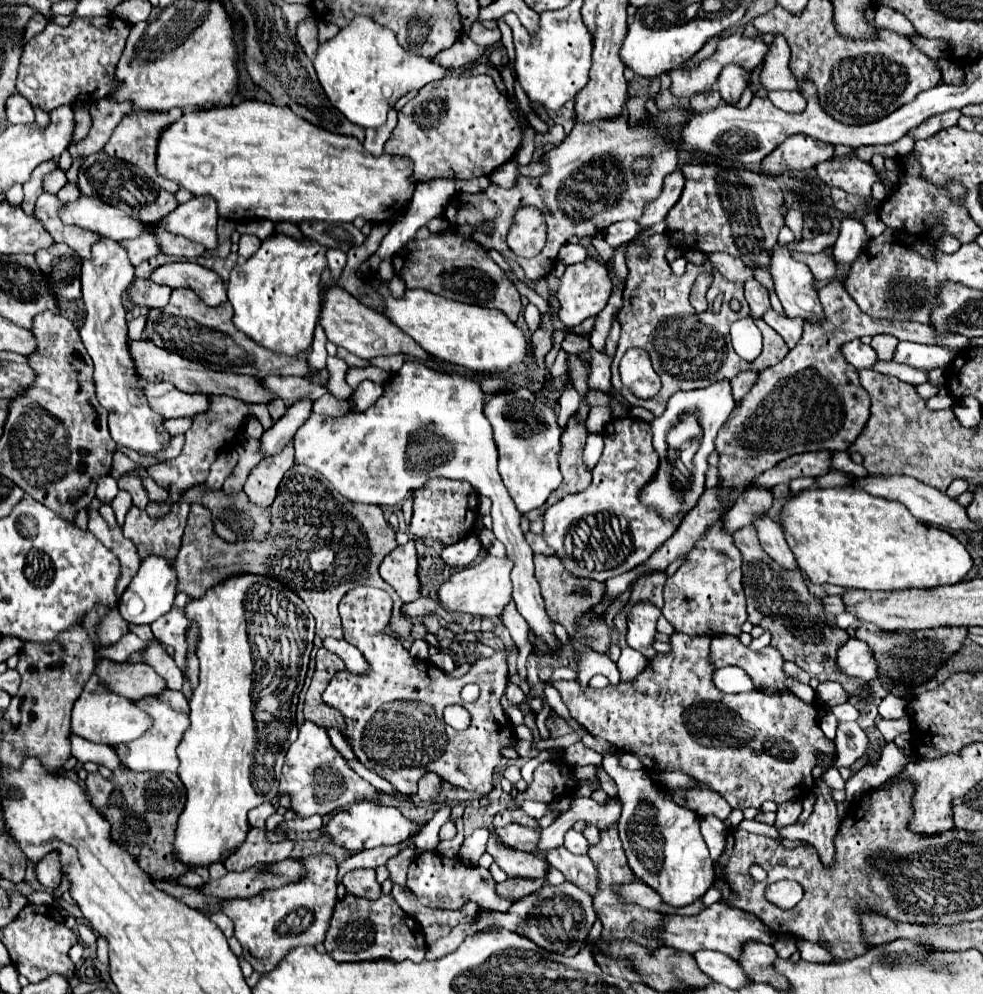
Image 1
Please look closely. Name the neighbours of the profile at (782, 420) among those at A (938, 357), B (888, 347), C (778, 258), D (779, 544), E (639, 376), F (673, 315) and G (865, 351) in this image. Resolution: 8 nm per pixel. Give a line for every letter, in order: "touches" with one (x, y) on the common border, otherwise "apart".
A: touches (928, 344)
B: touches (887, 334)
C: touches (804, 263)
D: apart
E: apart
F: touches (776, 364)
G: touches (844, 356)

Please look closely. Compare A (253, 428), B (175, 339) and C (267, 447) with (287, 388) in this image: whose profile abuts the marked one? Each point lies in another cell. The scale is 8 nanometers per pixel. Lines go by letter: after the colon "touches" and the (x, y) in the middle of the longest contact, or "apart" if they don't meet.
A: apart
B: touches (284, 375)
C: touches (303, 397)

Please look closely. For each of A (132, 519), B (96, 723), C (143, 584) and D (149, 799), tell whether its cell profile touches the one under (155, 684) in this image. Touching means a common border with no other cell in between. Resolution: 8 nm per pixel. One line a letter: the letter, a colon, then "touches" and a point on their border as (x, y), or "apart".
A: apart
B: touches (112, 690)
C: apart
D: apart

